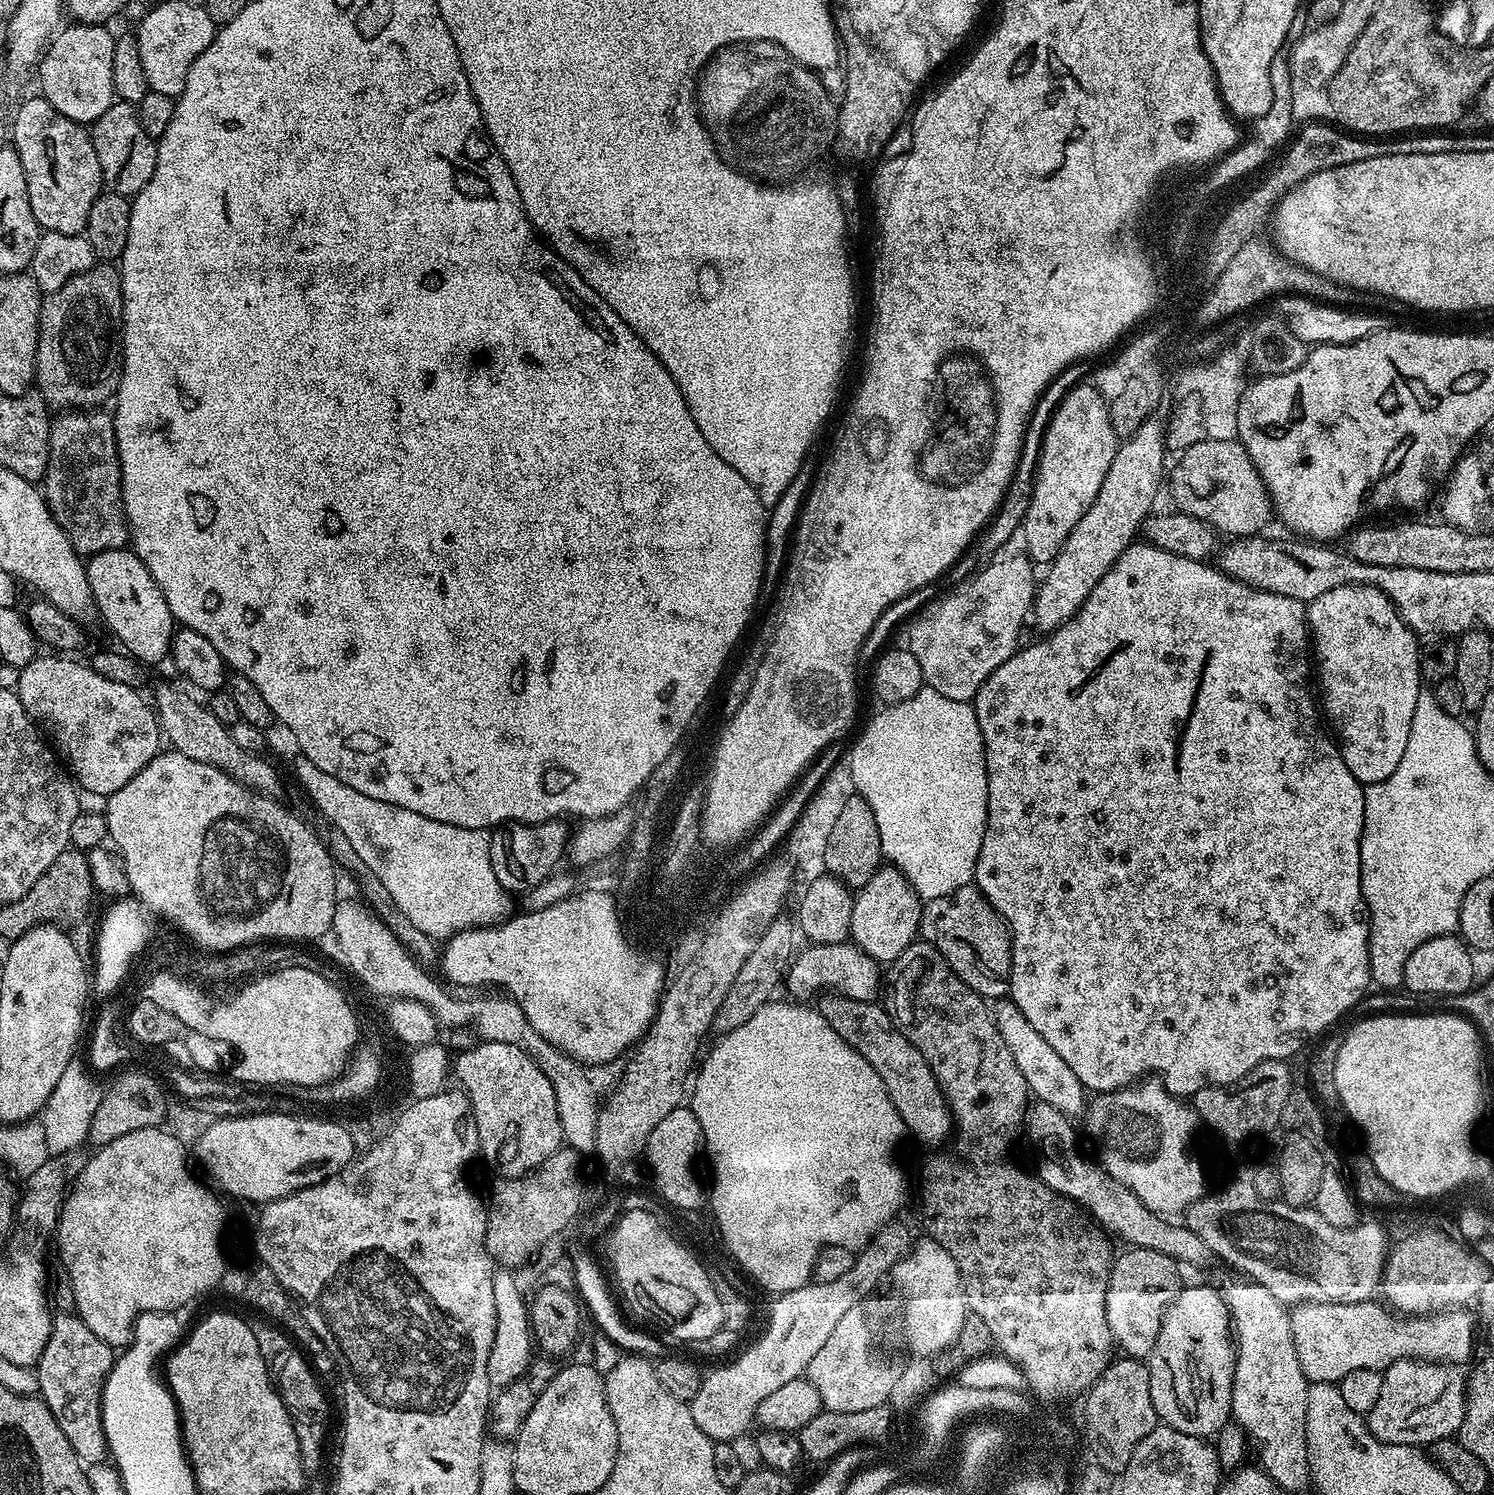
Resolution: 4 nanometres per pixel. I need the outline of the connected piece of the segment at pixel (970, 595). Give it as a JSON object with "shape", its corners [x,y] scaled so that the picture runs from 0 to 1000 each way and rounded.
{"shape":[[[682,371],[667,375],[665,377],[660,378],[657,383],[655,381],[647,388],[641,390],[640,394],[635,399],[631,399],[627,405],[624,403],[620,407],[621,410],[619,409],[614,411],[607,418],[608,420],[606,433],[612,437],[612,440],[614,440],[614,445],[617,445],[617,454],[620,460],[628,462],[628,464],[633,464],[633,467],[653,469],[663,451],[665,451],[665,448],[668,448],[671,443],[676,441],[681,436],[680,427],[683,425],[683,419],[685,419],[685,415],[687,417],[689,414],[691,401],[695,393],[695,383],[693,385],[693,381],[691,381],[691,375],[687,371]]]}

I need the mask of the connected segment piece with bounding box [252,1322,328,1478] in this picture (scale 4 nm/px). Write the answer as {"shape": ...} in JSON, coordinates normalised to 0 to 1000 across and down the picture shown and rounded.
{"shape":[[[173,884],[169,886],[170,895],[173,895],[173,903],[175,903],[175,908],[179,914],[179,920],[182,921],[182,925],[185,932],[189,935],[191,943],[194,946],[194,951],[197,954],[197,959],[199,959],[199,970],[202,975],[204,988],[209,989],[214,985],[214,976],[217,974],[217,963],[220,961],[220,936],[217,934],[217,928],[214,926],[215,921],[210,917],[207,908],[199,901],[198,896],[190,890],[182,884]]]}

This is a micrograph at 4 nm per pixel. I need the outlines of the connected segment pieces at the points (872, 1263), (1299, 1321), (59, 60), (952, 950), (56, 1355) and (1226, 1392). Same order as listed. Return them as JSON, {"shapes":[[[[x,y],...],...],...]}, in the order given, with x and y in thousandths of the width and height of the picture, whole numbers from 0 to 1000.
{"shapes":[[[[602,817],[592,819],[564,855],[552,859],[539,858],[534,863],[520,866],[514,889],[493,910],[478,916],[469,922],[467,932],[465,932],[462,938],[467,957],[473,959],[477,965],[489,965],[493,961],[500,959],[504,955],[510,935],[518,932],[521,927],[526,927],[526,924],[535,923],[540,918],[542,908],[553,900],[553,895],[556,895],[558,887],[561,887],[564,881],[578,870],[576,869],[580,864],[586,863],[586,858],[594,851],[595,853],[600,845],[607,841],[611,832],[612,829],[606,819]]],[[[920,869],[908,872],[868,872],[864,876],[866,902],[871,919],[878,926],[894,926],[906,916],[926,918],[936,910],[958,910],[980,914],[989,896],[989,883],[983,876],[967,876],[958,880],[935,879]]],[[[46,15],[35,23],[25,43],[26,64],[50,83],[60,84],[78,67],[76,60],[76,28],[78,24],[72,21],[70,16]]],[[[653,591],[644,593],[631,601],[620,603],[616,609],[615,625],[618,631],[624,631],[629,636],[638,652],[644,654],[649,662],[659,668],[669,668],[674,664],[675,653],[677,650],[677,624]]],[[[46,879],[46,880],[38,880],[35,882],[31,903],[28,903],[27,910],[23,914],[27,928],[26,936],[29,936],[33,946],[36,946],[39,954],[41,954],[41,959],[44,959],[44,965],[47,965],[50,973],[57,981],[70,979],[74,974],[67,938],[70,934],[70,925],[76,912],[76,903],[73,899],[68,898],[68,895],[66,895],[66,892],[63,892],[63,890],[60,890],[60,887],[58,887],[58,884],[55,884],[53,880]]],[[[803,859],[801,862],[793,861],[778,882],[778,890],[775,890],[775,898],[767,908],[770,919],[770,935],[772,938],[774,948],[781,955],[791,959],[804,962],[813,961],[825,950],[825,925],[827,916],[827,900],[825,880],[819,870],[817,862],[808,862]]]]}

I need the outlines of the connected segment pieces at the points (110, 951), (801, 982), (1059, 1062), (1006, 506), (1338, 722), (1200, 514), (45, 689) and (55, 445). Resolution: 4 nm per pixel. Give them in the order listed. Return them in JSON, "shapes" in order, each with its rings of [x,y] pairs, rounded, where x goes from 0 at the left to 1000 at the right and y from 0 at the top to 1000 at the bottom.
{"shapes":[[[[85,599],[74,603],[69,611],[64,626],[64,649],[62,650],[62,662],[67,668],[74,668],[84,656],[90,642],[102,630],[106,616],[99,611],[90,600]]],[[[566,630],[563,631],[546,631],[541,631],[539,633],[532,637],[531,641],[529,645],[527,645],[526,649],[526,659],[527,658],[527,664],[531,670],[533,670],[541,670],[544,668],[550,666],[550,662],[554,662],[557,665],[562,665],[564,666],[568,666],[572,669],[583,669],[587,668],[586,666],[590,664],[590,647],[587,645],[586,642],[583,642],[577,635],[573,633],[570,630]]],[[[669,668],[663,672],[663,676],[664,683],[668,686],[668,692],[671,692],[671,697],[673,697],[676,702],[676,708],[679,708],[679,713],[681,713],[681,716],[684,716],[684,721],[687,721],[689,731],[694,736],[705,740],[706,742],[716,748],[725,747],[730,735],[725,724],[700,698],[700,694],[697,694],[697,692],[695,692],[695,689],[687,684],[687,680],[684,676],[681,676],[680,671],[677,668]]],[[[716,245],[701,258],[701,261],[693,268],[693,272],[691,274],[691,279],[688,281],[688,286],[685,289],[685,296],[683,298],[683,306],[680,308],[680,315],[677,317],[677,322],[675,323],[675,328],[673,329],[671,334],[669,335],[660,355],[655,359],[657,369],[668,369],[679,356],[681,358],[683,355],[687,346],[687,341],[689,338],[691,326],[693,324],[693,314],[696,310],[696,300],[699,297],[699,288],[701,287],[701,284],[707,276],[707,272],[712,268],[712,264],[716,260],[720,260],[721,256],[726,254],[726,249],[723,245]]],[[[916,391],[888,395],[888,397],[882,397],[882,400],[875,405],[874,411],[877,428],[880,431],[880,441],[884,443],[882,466],[888,484],[889,482],[892,484],[891,489],[896,496],[897,506],[910,524],[915,526],[925,523],[930,520],[936,510],[938,510],[941,494],[944,494],[944,480],[946,480],[946,472],[952,462],[949,426],[940,418],[940,414],[934,410],[931,400]]],[[[807,294],[806,295],[802,296],[801,298],[797,298],[795,300],[793,301],[791,304],[789,306],[790,308],[787,310],[787,314],[784,314],[783,316],[783,324],[784,321],[784,334],[788,340],[790,342],[793,342],[795,345],[799,345],[799,346],[802,346],[805,349],[807,349],[809,352],[811,353],[815,357],[819,357],[820,356],[820,359],[822,360],[832,360],[833,359],[839,359],[843,357],[845,357],[847,355],[846,353],[849,351],[849,347],[852,347],[853,343],[851,341],[851,334],[849,332],[849,328],[847,328],[847,325],[845,322],[845,320],[842,317],[842,314],[839,312],[839,309],[837,306],[837,304],[830,298],[829,294],[825,294],[823,295],[814,295]]],[[[29,437],[25,439],[20,442],[18,445],[13,447],[12,459],[11,458],[11,464],[13,469],[15,470],[15,474],[21,481],[29,488],[30,493],[33,495],[34,500],[38,503],[38,505],[42,508],[42,510],[45,512],[46,517],[49,519],[49,521],[52,523],[54,527],[61,528],[63,531],[68,531],[69,532],[74,532],[78,530],[79,528],[84,524],[91,517],[94,517],[95,513],[100,511],[100,510],[107,502],[108,498],[108,489],[106,484],[104,476],[101,474],[101,472],[96,470],[95,465],[92,461],[87,459],[84,459],[80,456],[76,456],[72,454],[70,454],[65,449],[61,447],[61,445],[58,443],[51,443],[44,439],[39,437],[32,437],[35,439],[29,439]]],[[[43,274],[34,282],[32,290],[32,315],[28,322],[29,335],[33,344],[41,352],[44,360],[54,373],[61,373],[71,368],[79,368],[86,363],[86,347],[80,324],[80,302],[78,298],[76,282],[70,274]]]]}

